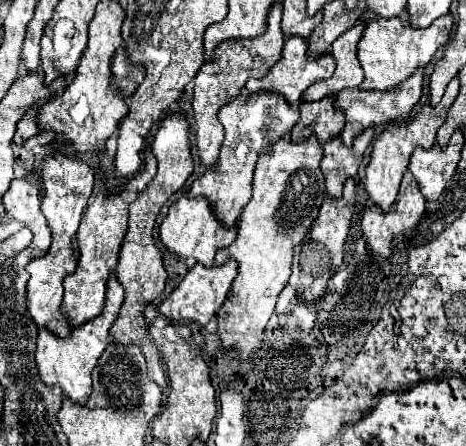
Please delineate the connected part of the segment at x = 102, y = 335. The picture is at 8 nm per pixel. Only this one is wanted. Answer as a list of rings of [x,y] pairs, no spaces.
[[[112,276],[110,284],[108,284],[108,298],[106,298],[106,308],[102,310],[100,316],[96,316],[94,320],[78,326],[72,330],[68,340],[58,340],[56,336],[50,336],[50,332],[40,332],[38,334],[38,342],[36,342],[36,368],[40,374],[40,380],[54,388],[62,388],[62,394],[72,400],[74,404],[84,404],[92,392],[92,380],[90,374],[98,362],[98,358],[102,356],[104,348],[108,346],[108,332],[110,326],[116,322],[120,306],[124,300],[124,292],[122,286],[118,284],[116,276]]]

